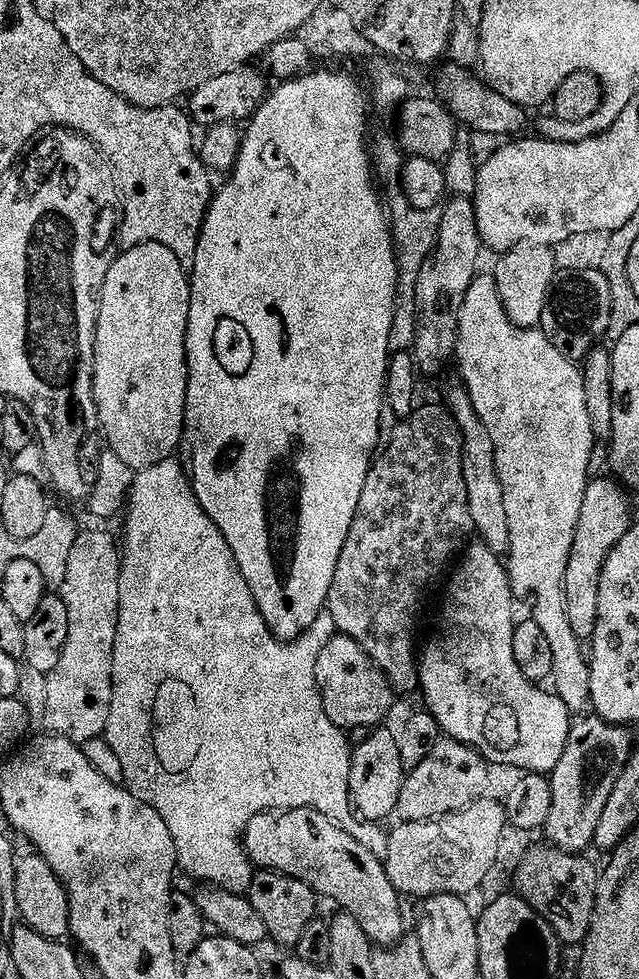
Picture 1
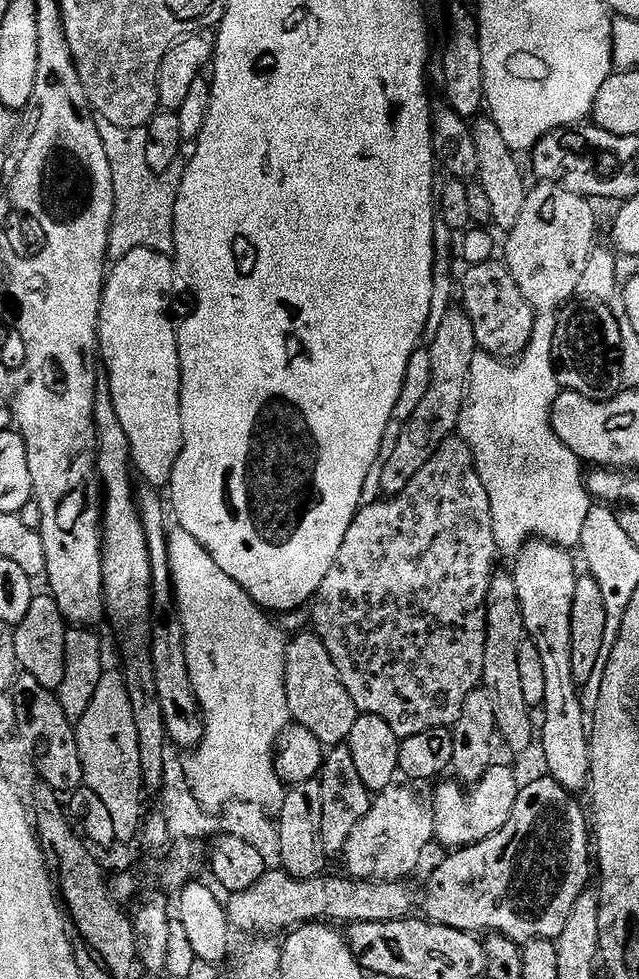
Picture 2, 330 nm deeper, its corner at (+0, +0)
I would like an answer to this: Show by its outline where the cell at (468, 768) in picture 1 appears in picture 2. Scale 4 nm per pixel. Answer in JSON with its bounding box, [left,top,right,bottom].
[342,786,434,882]

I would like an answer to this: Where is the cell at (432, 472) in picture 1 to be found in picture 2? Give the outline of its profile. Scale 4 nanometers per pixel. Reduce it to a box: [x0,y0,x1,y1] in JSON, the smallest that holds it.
[314,434,498,722]

